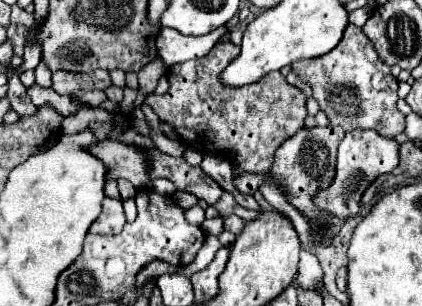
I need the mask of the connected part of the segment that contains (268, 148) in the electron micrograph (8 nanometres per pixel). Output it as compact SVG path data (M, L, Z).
M217 42L203 58L187 60L167 68L171 88L167 94L147 94L149 104L159 120L173 124L179 138L195 150L231 154L235 156L241 172L267 176L273 166L275 150L301 130L307 118L305 94L289 86L281 72L267 74L255 84L243 88L227 88L219 82L219 74L239 54L239 46L233 42Z

